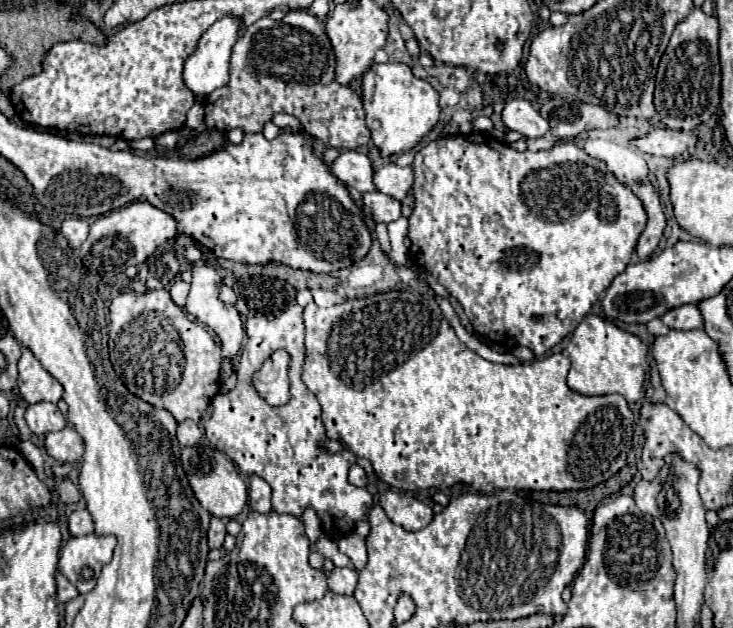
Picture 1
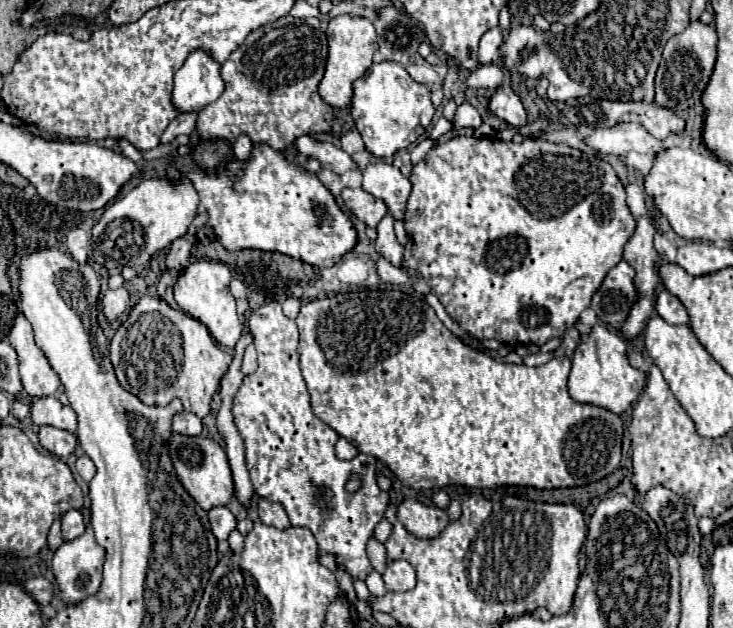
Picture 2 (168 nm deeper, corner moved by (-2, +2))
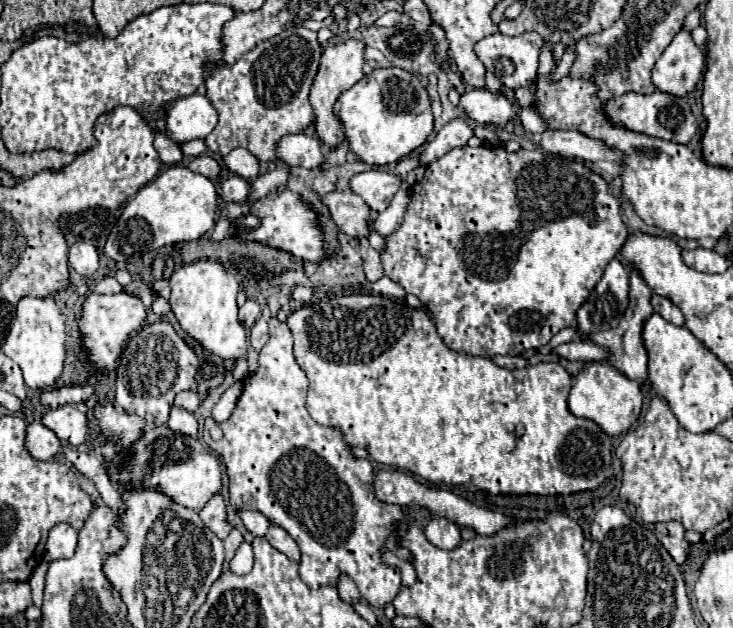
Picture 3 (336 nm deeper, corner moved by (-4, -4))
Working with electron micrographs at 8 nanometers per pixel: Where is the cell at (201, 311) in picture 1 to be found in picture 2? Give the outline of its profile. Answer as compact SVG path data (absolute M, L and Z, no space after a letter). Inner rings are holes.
M196 260L190 266L186 266L178 276L178 280L174 282L174 300L178 302L178 306L186 314L202 322L208 328L210 336L226 348L234 348L234 344L238 342L244 330L244 324L236 314L236 300L228 288L230 280L232 280L232 274L226 264L216 260Z

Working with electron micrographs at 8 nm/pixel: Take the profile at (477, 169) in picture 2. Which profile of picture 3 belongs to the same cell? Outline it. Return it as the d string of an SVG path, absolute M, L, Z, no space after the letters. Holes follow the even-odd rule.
M478 146L478 148L456 148L450 150L446 156L428 164L424 178L412 186L410 202L404 212L402 226L386 236L386 250L382 252L382 266L390 280L404 286L406 292L418 296L430 310L432 322L438 328L442 340L456 352L474 354L492 358L496 354L518 356L528 350L536 350L550 342L554 334L568 328L576 320L576 310L584 304L584 298L592 294L592 286L600 282L600 274L604 274L604 266L616 258L628 240L628 226L620 214L620 200L608 192L606 180L586 168L582 162L564 158L558 154L548 154L542 150L518 150L506 152L502 146Z

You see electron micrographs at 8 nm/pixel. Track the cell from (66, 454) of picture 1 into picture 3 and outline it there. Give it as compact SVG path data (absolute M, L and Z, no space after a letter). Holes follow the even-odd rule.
M32 422L26 428L26 448L36 460L50 460L62 454L60 438L42 422Z

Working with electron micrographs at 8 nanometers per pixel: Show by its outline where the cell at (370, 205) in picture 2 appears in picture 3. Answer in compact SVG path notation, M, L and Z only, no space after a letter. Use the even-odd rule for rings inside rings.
M342 190L326 194L322 196L322 200L330 208L330 214L342 232L352 238L370 236L374 214L372 210L368 210L368 204L358 194L354 194L352 190Z

